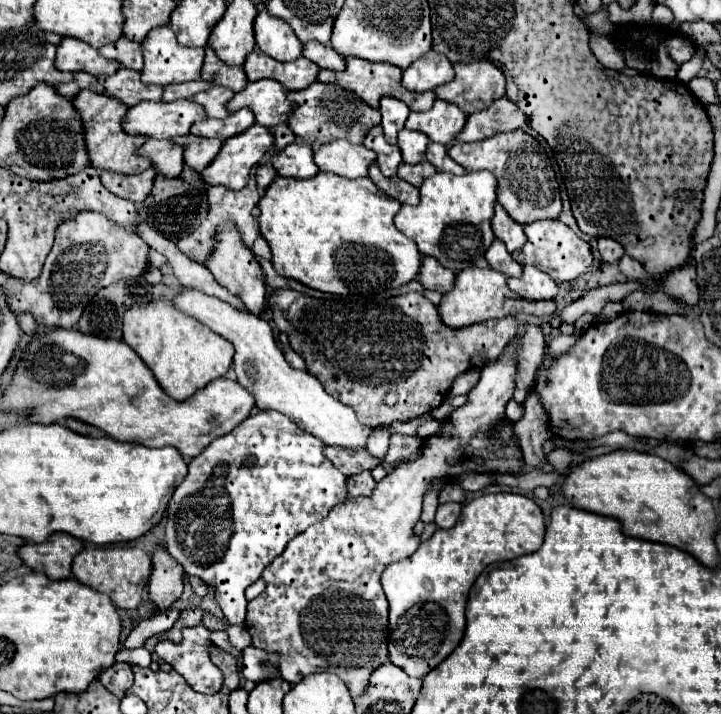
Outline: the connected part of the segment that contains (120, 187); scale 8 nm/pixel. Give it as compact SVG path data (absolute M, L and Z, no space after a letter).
M146 169L140 175L118 175L112 171L102 171L100 179L108 191L122 199L130 199L134 203L142 203L152 191L152 183L156 177L156 169Z

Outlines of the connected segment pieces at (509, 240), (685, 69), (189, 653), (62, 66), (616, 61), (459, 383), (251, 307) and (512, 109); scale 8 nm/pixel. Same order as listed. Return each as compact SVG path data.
M496 205L496 213L492 217L492 231L500 241L504 241L510 253L514 253L516 249L520 249L526 243L524 227L516 223L504 209L500 209L500 205Z
M696 49L696 55L694 55L688 63L680 65L680 69L678 69L678 79L680 79L682 83L688 83L690 79L694 79L694 77L698 75L698 71L702 69L702 59L704 59L704 49Z
M196 625L196 627L184 627L182 629L182 641L174 643L174 641L158 641L154 651L160 659L164 659L166 663L170 663L172 667L176 667L176 671L190 683L192 689L200 691L200 693L216 693L222 687L222 671L210 661L210 649L216 647L210 639L210 631L204 625Z
M64 37L62 43L58 45L58 55L56 55L56 69L60 71L86 71L98 75L112 75L120 69L118 61L110 61L100 57L98 49L94 49L88 43L82 43L80 39Z
M590 37L590 47L592 47L592 53L596 55L596 59L606 67L606 69L612 69L612 71L624 71L626 67L626 61L624 61L624 55L620 51L620 47L610 39L610 37Z
M472 367L468 373L462 373L460 377L456 377L456 383L450 389L450 395L468 395L472 391L472 387L478 383L480 377L480 369Z
M232 223L220 227L216 249L210 255L206 267L212 271L214 279L222 287L226 287L230 293L234 293L246 305L246 309L250 313L260 315L264 311L264 305L266 305L266 283L264 283L260 265L258 265L254 253L242 243L242 239L240 239L240 235L238 235L238 231L236 231L236 227Z
M500 97L492 103L492 107L468 115L466 127L462 129L458 141L482 141L500 131L506 133L522 129L524 125L528 125L528 119L520 107L508 97Z

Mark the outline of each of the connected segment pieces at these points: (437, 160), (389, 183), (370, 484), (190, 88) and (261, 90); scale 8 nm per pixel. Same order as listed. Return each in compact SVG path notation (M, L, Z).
M430 143L426 149L426 161L430 161L438 171L448 171L454 175L464 175L466 171L452 157L448 157L448 149L440 143Z
M376 163L370 165L370 179L390 197L398 199L400 203L408 203L408 205L416 205L420 195L418 195L418 189L406 181L402 181L400 177L384 177L378 169Z
M362 471L354 477L348 477L348 499L358 497L358 495L370 495L376 487L376 481L372 479L370 471Z
M188 81L188 83L172 83L172 85L166 85L164 87L164 101L176 101L176 99L190 99L194 97L196 93L204 91L204 89L210 89L212 83L208 81Z
M260 79L260 81L248 83L226 105L230 113L242 107L250 107L254 111L256 123L264 127L276 127L284 123L294 109L294 105L286 99L286 91L282 89L282 85L272 79Z

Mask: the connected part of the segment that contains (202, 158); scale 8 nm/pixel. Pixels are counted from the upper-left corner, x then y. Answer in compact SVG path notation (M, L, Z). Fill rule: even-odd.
M184 135L184 137L174 137L174 143L184 147L184 161L188 167L196 169L196 171L204 171L214 157L218 155L218 151L222 149L222 141L220 139L206 139L206 137L194 137L194 135Z

